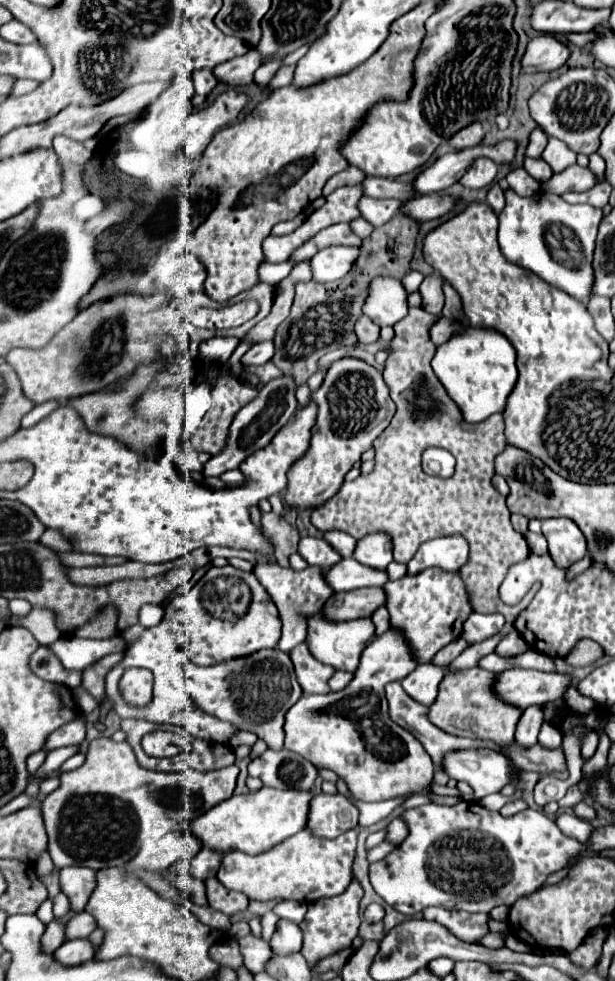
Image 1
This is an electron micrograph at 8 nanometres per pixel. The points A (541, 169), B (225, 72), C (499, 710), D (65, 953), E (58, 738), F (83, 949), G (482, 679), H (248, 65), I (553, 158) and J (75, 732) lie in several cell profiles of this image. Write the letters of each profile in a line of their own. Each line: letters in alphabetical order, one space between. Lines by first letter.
A
B H
C G
D F
E J
I

